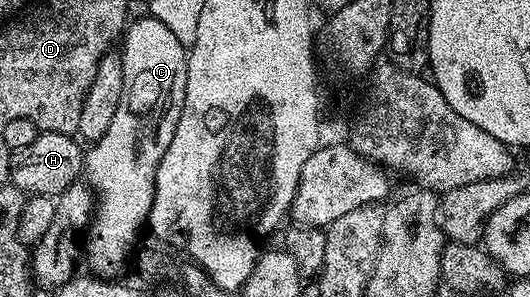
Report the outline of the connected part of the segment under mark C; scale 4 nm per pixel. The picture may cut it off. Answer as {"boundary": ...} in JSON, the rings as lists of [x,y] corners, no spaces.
{"boundary":[[[149,16],[135,22],[133,19],[127,25],[121,46],[124,92],[120,108],[116,108],[108,132],[84,154],[84,178],[96,199],[96,213],[84,234],[84,258],[86,254],[91,275],[113,280],[125,268],[130,253],[131,258],[135,253],[138,229],[147,225],[150,216],[156,168],[160,168],[160,160],[164,160],[164,152],[172,144],[184,108],[188,53],[168,24]]]}

